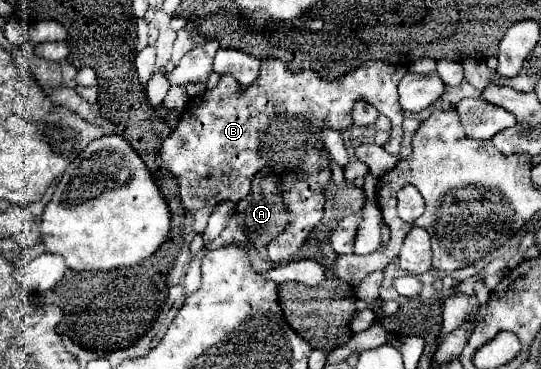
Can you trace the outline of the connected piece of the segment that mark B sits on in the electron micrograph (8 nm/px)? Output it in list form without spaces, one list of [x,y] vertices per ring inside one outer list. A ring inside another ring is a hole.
[[[268,58],[268,60],[262,60],[260,76],[252,86],[240,90],[240,86],[236,84],[232,76],[222,76],[220,84],[214,90],[206,90],[206,94],[192,98],[176,130],[164,140],[160,158],[164,166],[168,168],[168,172],[174,174],[178,180],[182,204],[192,214],[194,232],[198,234],[204,232],[206,222],[218,202],[224,202],[224,200],[240,202],[246,196],[246,190],[250,188],[252,178],[260,170],[268,170],[282,182],[280,198],[288,216],[288,226],[268,244],[268,258],[274,264],[292,262],[294,254],[302,248],[308,234],[314,230],[314,226],[320,222],[324,214],[326,186],[332,180],[330,154],[324,142],[320,140],[322,128],[326,126],[326,128],[344,132],[352,126],[352,108],[356,102],[364,100],[368,104],[376,104],[376,108],[392,120],[390,138],[383,148],[389,154],[396,156],[400,148],[400,140],[402,140],[402,128],[396,128],[396,126],[402,124],[404,116],[398,104],[398,96],[394,96],[394,92],[404,72],[406,68],[400,64],[384,64],[380,60],[374,60],[368,64],[362,64],[360,68],[356,68],[356,72],[348,72],[348,76],[340,76],[336,80],[324,80],[316,76],[316,72],[308,72],[308,70],[292,72],[290,68],[286,68],[282,60]]]

